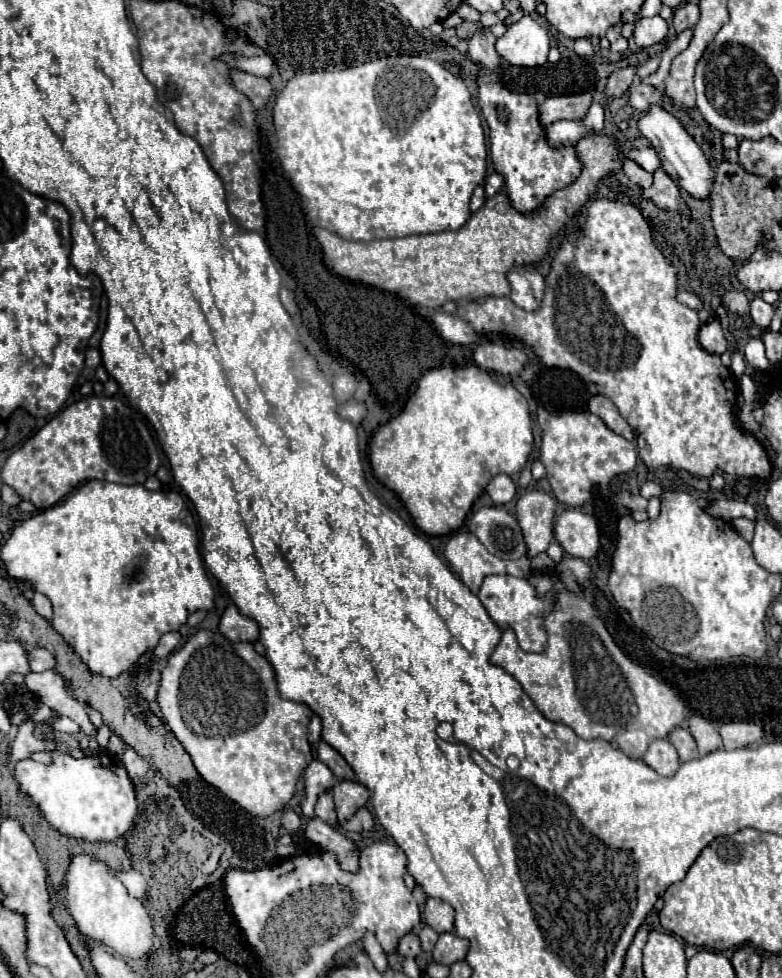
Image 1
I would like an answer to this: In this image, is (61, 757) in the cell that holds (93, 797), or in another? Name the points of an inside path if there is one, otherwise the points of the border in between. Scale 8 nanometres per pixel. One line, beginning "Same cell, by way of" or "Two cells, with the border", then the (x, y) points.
Same cell, by way of (61, 773)

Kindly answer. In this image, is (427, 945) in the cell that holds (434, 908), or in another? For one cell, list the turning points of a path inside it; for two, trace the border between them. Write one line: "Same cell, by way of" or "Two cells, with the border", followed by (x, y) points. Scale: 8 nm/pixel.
Two cells, with the border (423, 923), (427, 923), (429, 926), (431, 926), (431, 928), (433, 928), (433, 930), (435, 930), (435, 932), (438, 932), (440, 935)

